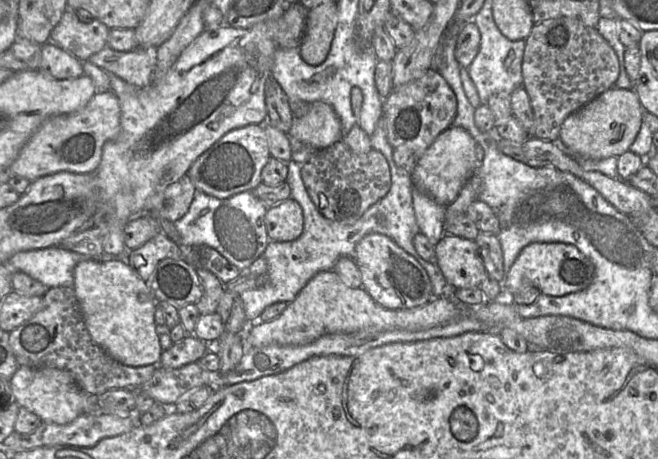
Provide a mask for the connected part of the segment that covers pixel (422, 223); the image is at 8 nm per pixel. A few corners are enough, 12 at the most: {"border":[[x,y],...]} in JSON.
{"border":[[413,188],[420,233],[432,245],[444,235],[445,207]]}

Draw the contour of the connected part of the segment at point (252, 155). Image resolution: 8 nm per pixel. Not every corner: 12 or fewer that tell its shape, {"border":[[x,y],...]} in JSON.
{"border":[[264,125],[223,135],[187,175],[226,199],[253,191],[270,158]]}

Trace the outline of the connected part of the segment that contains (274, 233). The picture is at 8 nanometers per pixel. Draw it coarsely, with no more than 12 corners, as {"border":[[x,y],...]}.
{"border":[[292,197],[268,207],[271,241],[303,232],[303,211]]}

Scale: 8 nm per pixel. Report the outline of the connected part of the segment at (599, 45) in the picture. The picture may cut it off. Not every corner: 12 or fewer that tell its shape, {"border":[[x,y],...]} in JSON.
{"border":[[565,16],[525,39],[533,136],[613,87],[618,57],[596,27]]}

